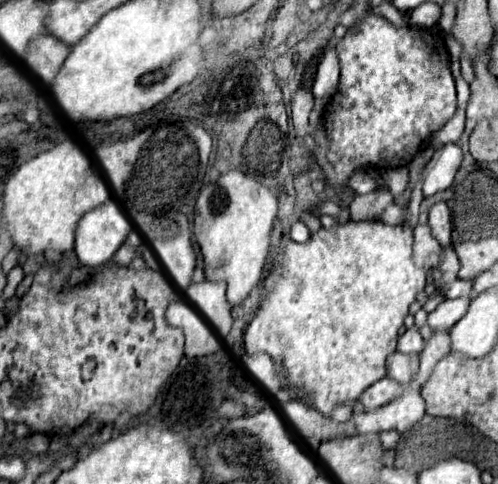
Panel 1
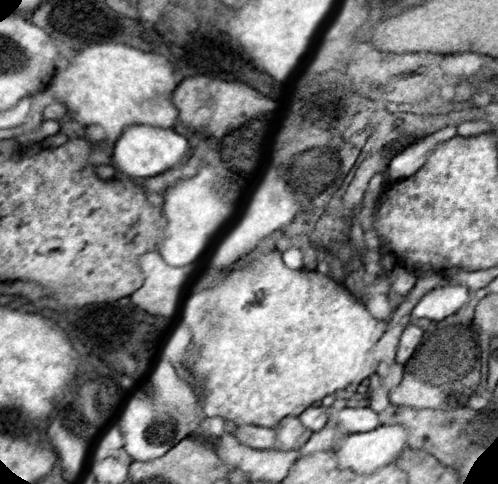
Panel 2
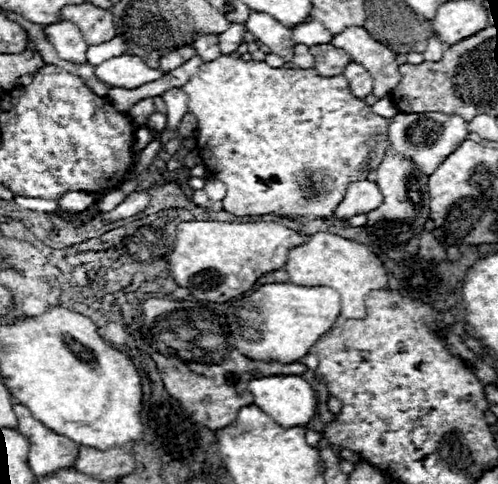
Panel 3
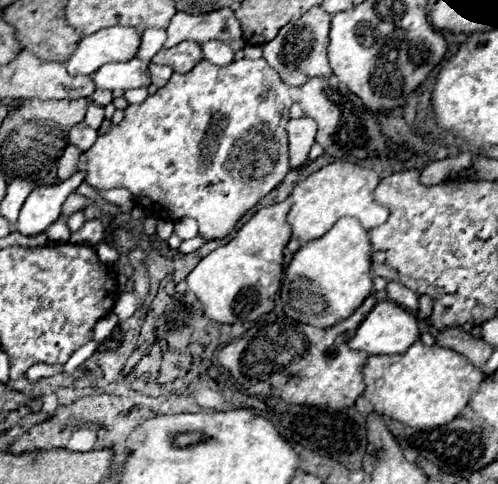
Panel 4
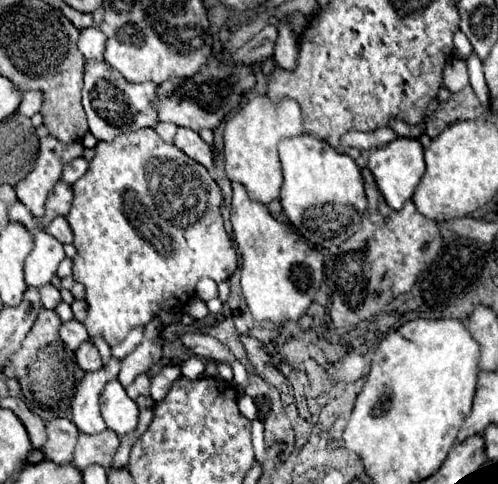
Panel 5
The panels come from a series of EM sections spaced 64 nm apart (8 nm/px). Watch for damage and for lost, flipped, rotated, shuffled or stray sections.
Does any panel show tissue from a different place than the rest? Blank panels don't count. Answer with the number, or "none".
none

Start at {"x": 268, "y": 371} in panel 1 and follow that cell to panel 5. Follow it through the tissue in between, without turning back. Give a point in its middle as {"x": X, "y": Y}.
{"x": 185, "y": 139}

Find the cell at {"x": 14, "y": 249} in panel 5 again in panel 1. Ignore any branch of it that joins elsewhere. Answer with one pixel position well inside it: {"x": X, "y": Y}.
{"x": 475, "y": 334}

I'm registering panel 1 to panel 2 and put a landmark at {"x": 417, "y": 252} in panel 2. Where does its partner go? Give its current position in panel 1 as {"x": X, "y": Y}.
{"x": 389, "y": 146}

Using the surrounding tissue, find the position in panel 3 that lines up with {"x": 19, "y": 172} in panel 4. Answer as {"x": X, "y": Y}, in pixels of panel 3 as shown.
{"x": 134, "y": 31}

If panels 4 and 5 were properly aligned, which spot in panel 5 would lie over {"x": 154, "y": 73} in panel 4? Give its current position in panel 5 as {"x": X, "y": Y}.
{"x": 55, "y": 236}

